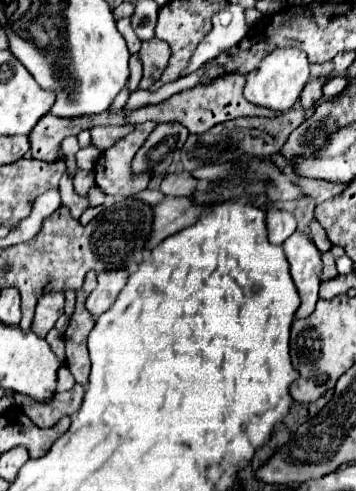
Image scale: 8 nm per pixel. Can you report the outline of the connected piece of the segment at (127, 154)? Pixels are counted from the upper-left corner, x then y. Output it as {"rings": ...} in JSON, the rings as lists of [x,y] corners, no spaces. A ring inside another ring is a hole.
{"rings":[[[152,121],[136,125],[134,131],[128,133],[128,137],[122,137],[112,149],[104,151],[98,157],[94,167],[94,177],[96,177],[96,185],[104,193],[130,197],[148,187],[150,173],[134,175],[130,169],[130,163],[154,127],[156,123]]]}

